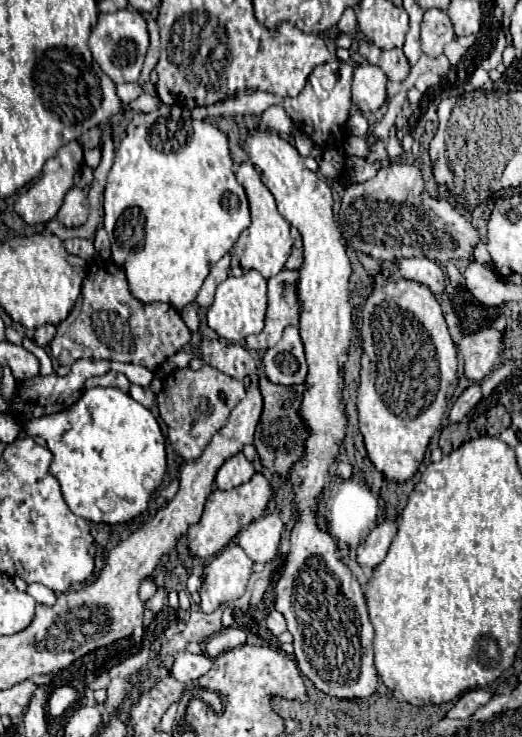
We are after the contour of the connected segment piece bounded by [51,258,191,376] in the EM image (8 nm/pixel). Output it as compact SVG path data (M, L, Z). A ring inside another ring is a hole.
M95 258L89 266L89 274L81 286L81 298L75 310L57 326L57 336L51 342L51 358L55 360L55 374L65 376L71 370L71 364L79 358L97 358L97 360L117 360L129 364L141 364L155 372L167 356L181 350L185 344L191 342L191 330L179 316L175 308L169 304L141 304L129 292L125 272L111 260Z

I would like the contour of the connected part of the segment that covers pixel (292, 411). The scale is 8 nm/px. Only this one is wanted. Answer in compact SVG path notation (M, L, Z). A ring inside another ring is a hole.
M265 376L259 378L259 390L263 394L263 414L259 420L259 428L255 430L255 450L263 468L281 480L289 478L289 470L303 460L305 456L305 440L309 436L307 424L299 416L299 406L303 400L305 386L279 386L269 382Z

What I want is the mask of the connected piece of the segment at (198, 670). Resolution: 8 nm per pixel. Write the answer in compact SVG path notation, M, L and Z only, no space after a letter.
M181 652L175 656L173 668L171 668L171 676L179 682L191 682L201 678L203 674L207 674L211 670L213 660L205 654L191 654L191 652Z

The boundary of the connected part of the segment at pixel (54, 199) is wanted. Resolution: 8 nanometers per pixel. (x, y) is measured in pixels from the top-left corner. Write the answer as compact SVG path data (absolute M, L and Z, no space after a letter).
M69 142L69 144L61 146L59 154L55 158L47 160L41 178L31 188L27 188L23 194L19 194L19 198L15 200L17 214L25 222L31 222L31 224L43 224L47 220L53 220L55 214L59 212L61 204L63 204L65 194L75 186L73 176L81 170L81 164L83 164L83 150L81 150L81 146L77 142Z

